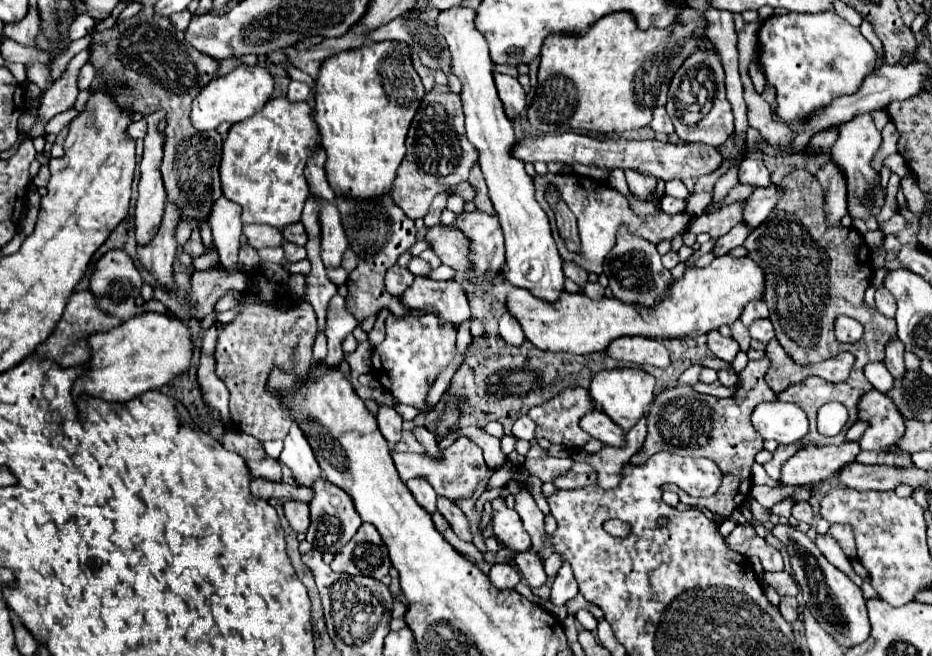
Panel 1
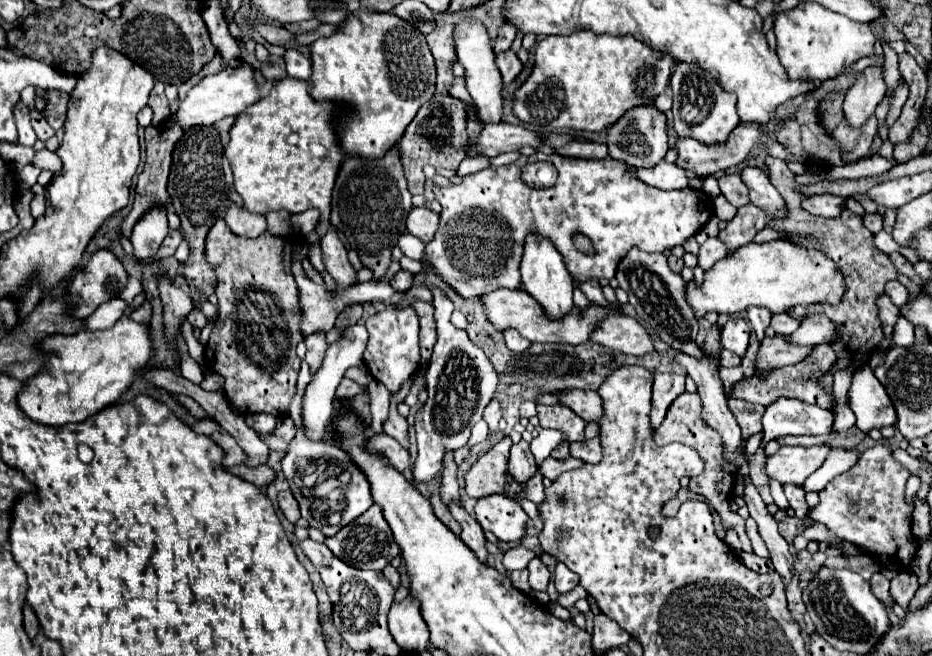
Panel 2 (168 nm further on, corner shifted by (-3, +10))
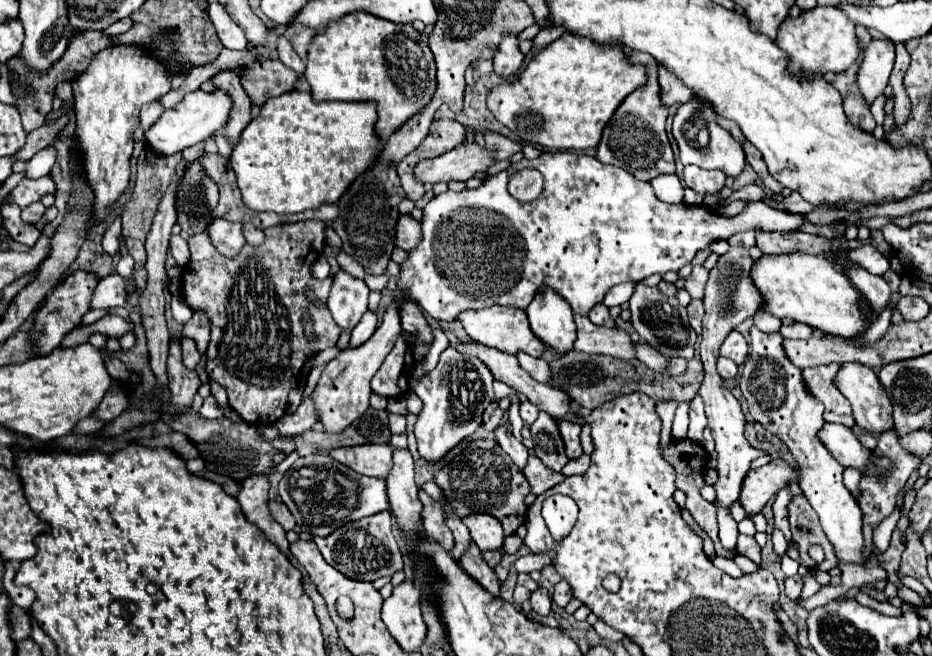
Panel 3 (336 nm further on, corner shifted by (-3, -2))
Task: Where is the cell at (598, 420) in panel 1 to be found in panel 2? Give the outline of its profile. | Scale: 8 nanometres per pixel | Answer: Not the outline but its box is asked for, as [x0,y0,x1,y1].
[555,388,603,422]

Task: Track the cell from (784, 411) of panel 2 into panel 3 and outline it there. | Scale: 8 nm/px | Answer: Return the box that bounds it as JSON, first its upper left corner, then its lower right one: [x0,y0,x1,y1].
[819,424,891,472]

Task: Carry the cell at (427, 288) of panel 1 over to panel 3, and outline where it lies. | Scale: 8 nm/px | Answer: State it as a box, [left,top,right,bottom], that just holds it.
[411,348,493,462]

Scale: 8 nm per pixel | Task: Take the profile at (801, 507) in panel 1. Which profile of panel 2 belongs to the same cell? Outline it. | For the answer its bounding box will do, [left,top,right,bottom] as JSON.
[783,484,809,518]

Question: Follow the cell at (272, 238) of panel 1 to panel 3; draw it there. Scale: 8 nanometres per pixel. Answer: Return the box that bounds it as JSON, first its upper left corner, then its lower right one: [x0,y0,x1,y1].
[209,218,247,258]

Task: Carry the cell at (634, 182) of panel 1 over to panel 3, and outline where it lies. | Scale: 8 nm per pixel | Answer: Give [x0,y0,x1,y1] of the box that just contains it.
[597,52,675,182]

